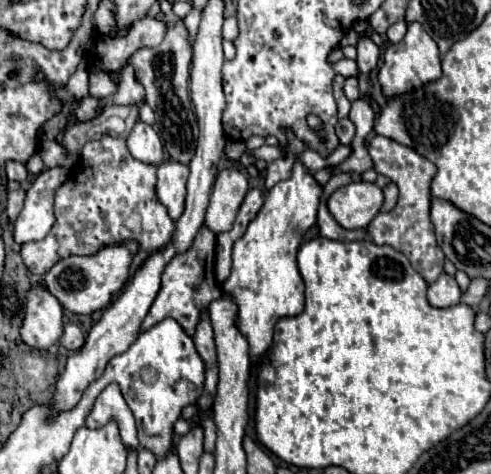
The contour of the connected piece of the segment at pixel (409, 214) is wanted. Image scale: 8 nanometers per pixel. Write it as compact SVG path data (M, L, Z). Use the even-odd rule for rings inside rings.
M375 135L369 145L369 155L375 163L375 171L387 175L399 187L399 203L393 211L377 215L369 223L369 233L377 245L391 245L401 251L413 265L413 269L427 281L433 283L443 273L443 251L435 241L433 223L429 219L429 201L431 201L431 179L435 175L435 165L419 155L415 149L405 147L393 139Z

